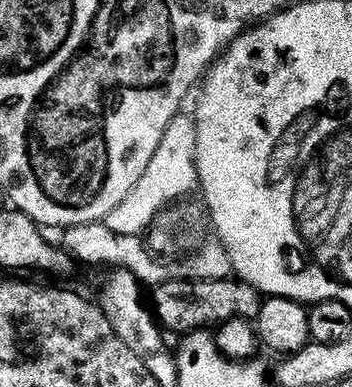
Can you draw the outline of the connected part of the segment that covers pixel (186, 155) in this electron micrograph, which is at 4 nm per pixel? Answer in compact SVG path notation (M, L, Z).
M180 113L175 115L165 125L161 133L161 142L149 157L149 165L145 165L145 173L137 177L137 185L117 201L117 205L107 214L106 223L113 233L129 233L139 235L146 232L151 222L164 207L182 200L183 195L190 187L197 183L195 173L195 146L197 145L197 133L195 132L195 120L190 114Z

